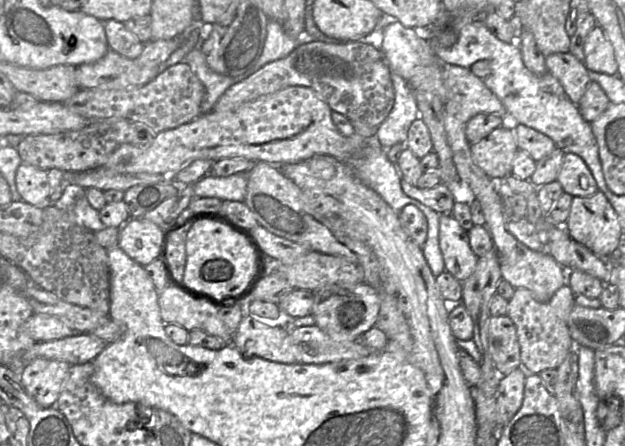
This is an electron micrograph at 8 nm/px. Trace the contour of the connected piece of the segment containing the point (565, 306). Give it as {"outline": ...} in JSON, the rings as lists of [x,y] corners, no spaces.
{"outline":[[[565,284],[547,302],[537,301],[526,288],[516,288],[508,300],[506,315],[516,328],[521,364],[530,373],[539,374],[545,369],[557,369],[576,346],[567,326],[569,314],[575,305],[575,296],[569,285]]]}

